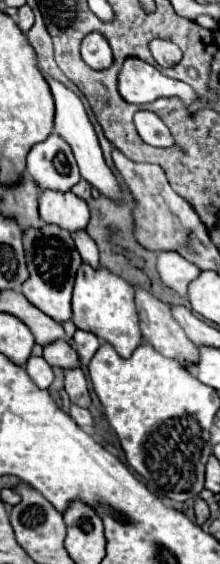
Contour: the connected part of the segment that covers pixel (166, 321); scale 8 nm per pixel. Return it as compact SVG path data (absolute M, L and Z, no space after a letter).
M136 284L134 290L144 340L150 342L164 356L180 358L186 364L196 364L196 346L186 338L176 320L172 320L168 304L154 298L140 284Z

